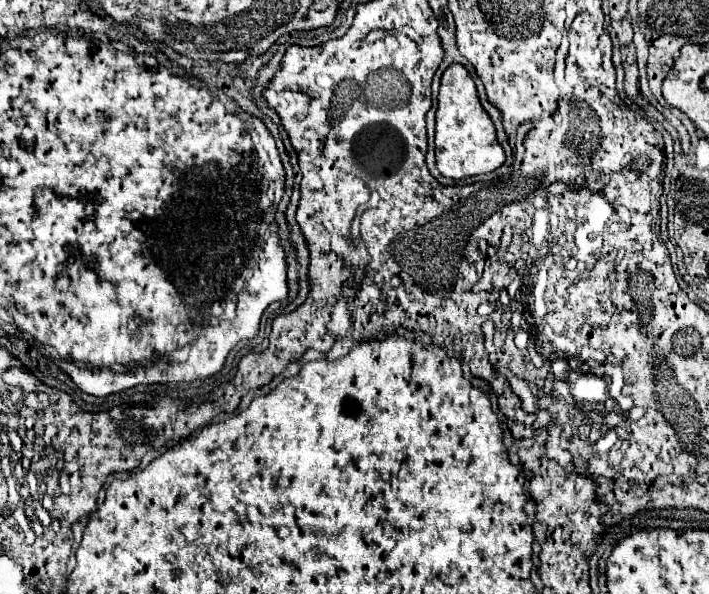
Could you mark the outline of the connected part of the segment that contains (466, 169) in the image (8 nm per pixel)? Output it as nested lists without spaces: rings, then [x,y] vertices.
[[[451,64],[441,76],[435,130],[437,130],[435,134],[437,170],[447,178],[465,180],[469,176],[487,174],[497,170],[505,162],[505,152],[497,142],[495,128],[487,112],[479,104],[475,82],[461,64]]]

